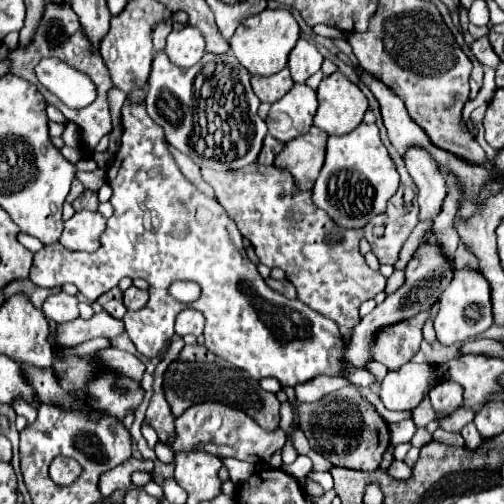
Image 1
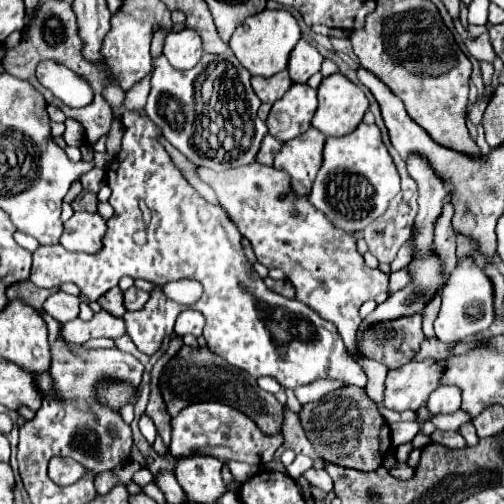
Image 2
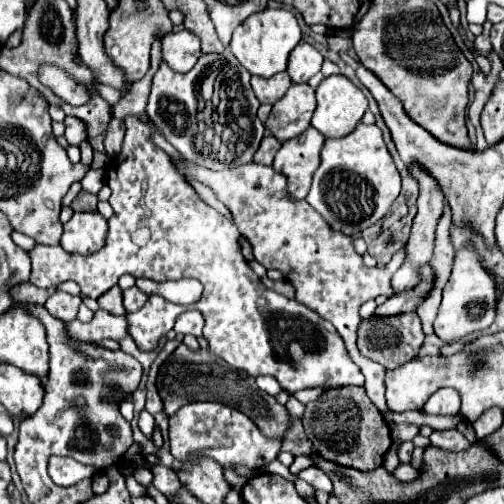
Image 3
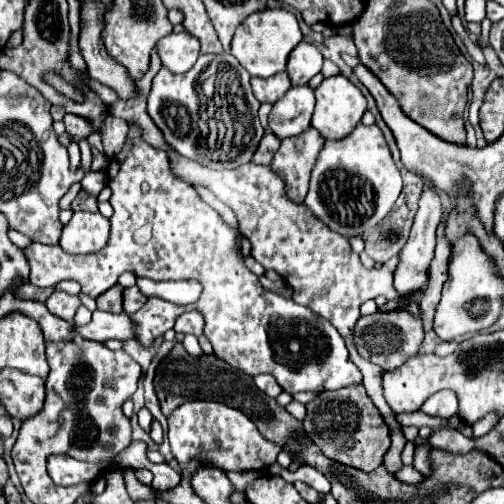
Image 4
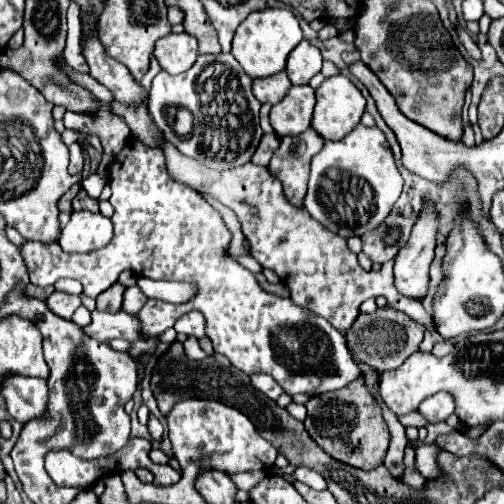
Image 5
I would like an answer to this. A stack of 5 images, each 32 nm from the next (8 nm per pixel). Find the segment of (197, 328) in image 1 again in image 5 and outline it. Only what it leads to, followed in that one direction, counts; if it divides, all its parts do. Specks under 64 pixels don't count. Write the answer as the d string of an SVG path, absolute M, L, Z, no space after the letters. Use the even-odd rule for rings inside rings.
M189 312L180 316L174 324L174 330L180 332L180 334L186 334L186 336L196 336L196 338L202 338L204 336L204 316L201 312Z

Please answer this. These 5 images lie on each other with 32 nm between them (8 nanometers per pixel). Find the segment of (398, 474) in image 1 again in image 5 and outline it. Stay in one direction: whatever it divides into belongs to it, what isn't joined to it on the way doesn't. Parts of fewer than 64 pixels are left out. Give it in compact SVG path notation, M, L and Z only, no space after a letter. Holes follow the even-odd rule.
M406 468L400 478L402 478L402 482L408 482L414 488L422 488L424 482L426 482L426 478L418 470L414 470L414 468Z

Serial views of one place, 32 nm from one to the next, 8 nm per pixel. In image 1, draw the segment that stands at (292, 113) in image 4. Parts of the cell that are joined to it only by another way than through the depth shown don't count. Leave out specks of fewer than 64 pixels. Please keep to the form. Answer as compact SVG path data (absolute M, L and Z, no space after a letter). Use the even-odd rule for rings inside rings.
M294 84L284 98L270 106L266 124L270 134L280 142L290 142L310 130L316 112L316 90L306 84Z

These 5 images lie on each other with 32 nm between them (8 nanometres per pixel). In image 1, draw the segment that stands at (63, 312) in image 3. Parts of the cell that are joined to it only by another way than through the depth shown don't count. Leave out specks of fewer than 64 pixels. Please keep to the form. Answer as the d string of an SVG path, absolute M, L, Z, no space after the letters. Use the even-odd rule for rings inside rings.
M60 292L60 294L52 294L46 298L44 306L42 306L42 312L46 314L48 320L54 320L54 322L70 322L70 320L76 320L80 314L78 314L78 298L76 296L68 296L66 292Z

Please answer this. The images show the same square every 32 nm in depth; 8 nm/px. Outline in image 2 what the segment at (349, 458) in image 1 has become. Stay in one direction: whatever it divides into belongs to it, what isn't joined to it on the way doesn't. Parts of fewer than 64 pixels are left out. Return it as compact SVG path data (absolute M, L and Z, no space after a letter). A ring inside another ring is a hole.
M344 386L340 392L328 398L304 404L298 416L314 450L326 462L364 472L382 466L384 454L390 448L390 428L362 388Z

